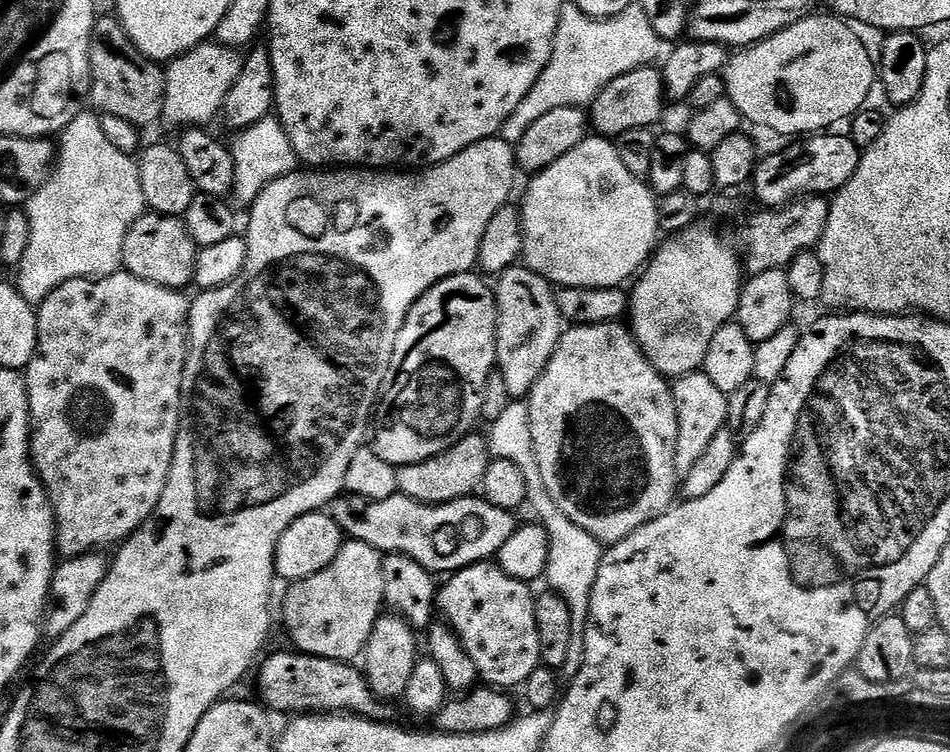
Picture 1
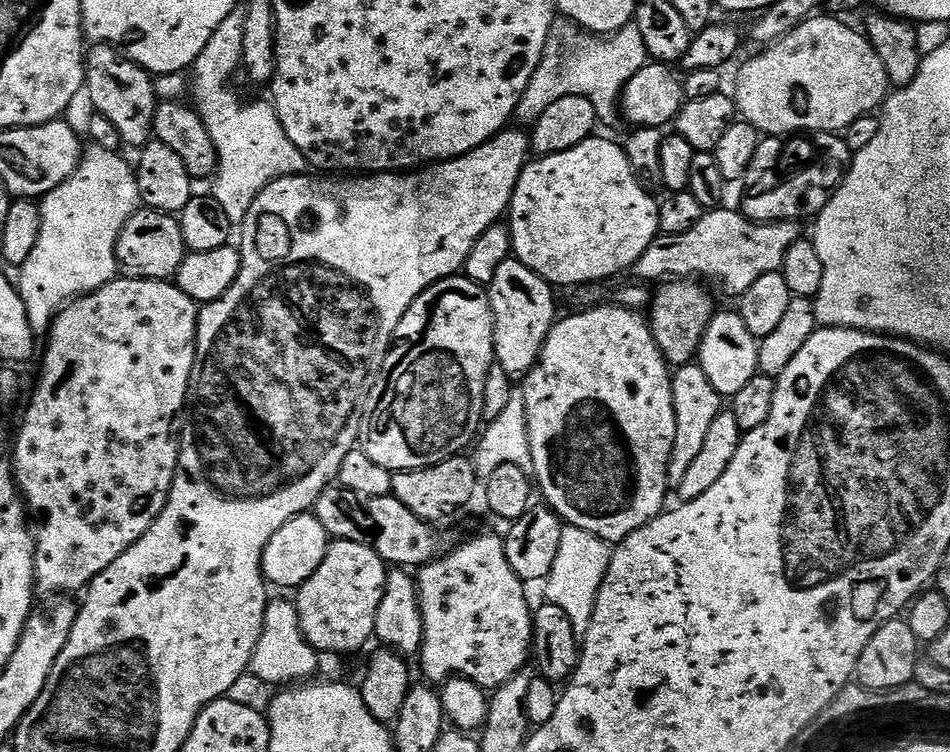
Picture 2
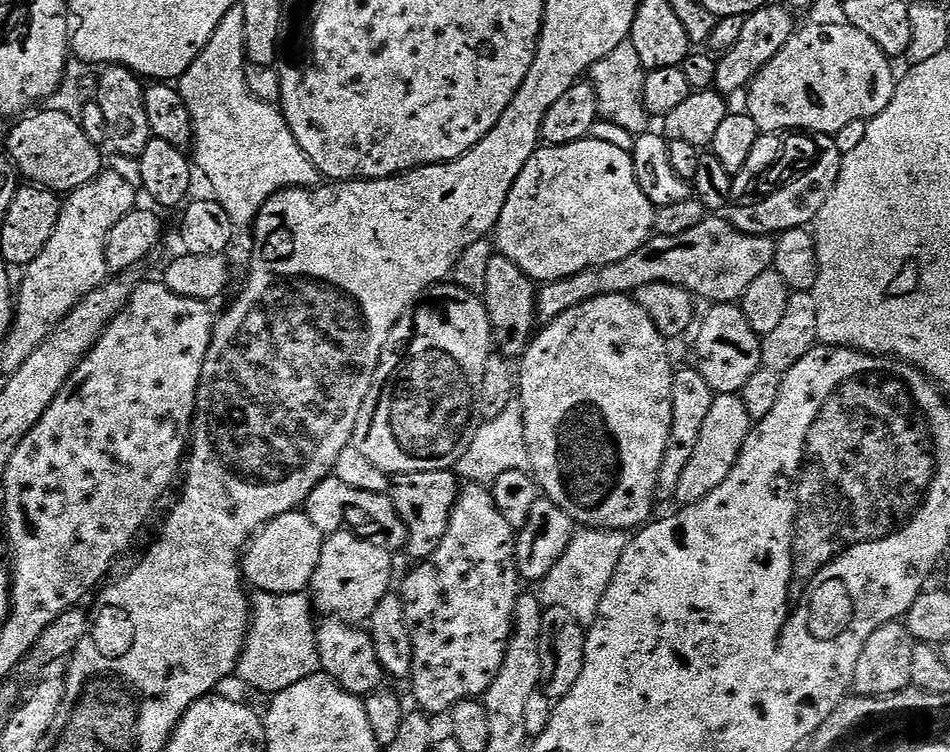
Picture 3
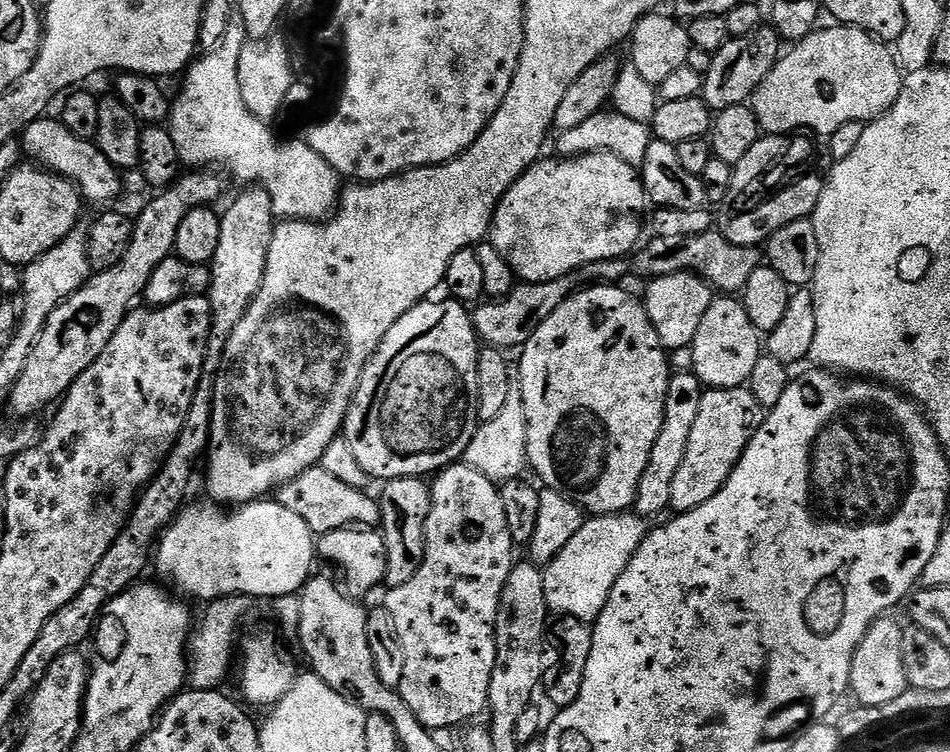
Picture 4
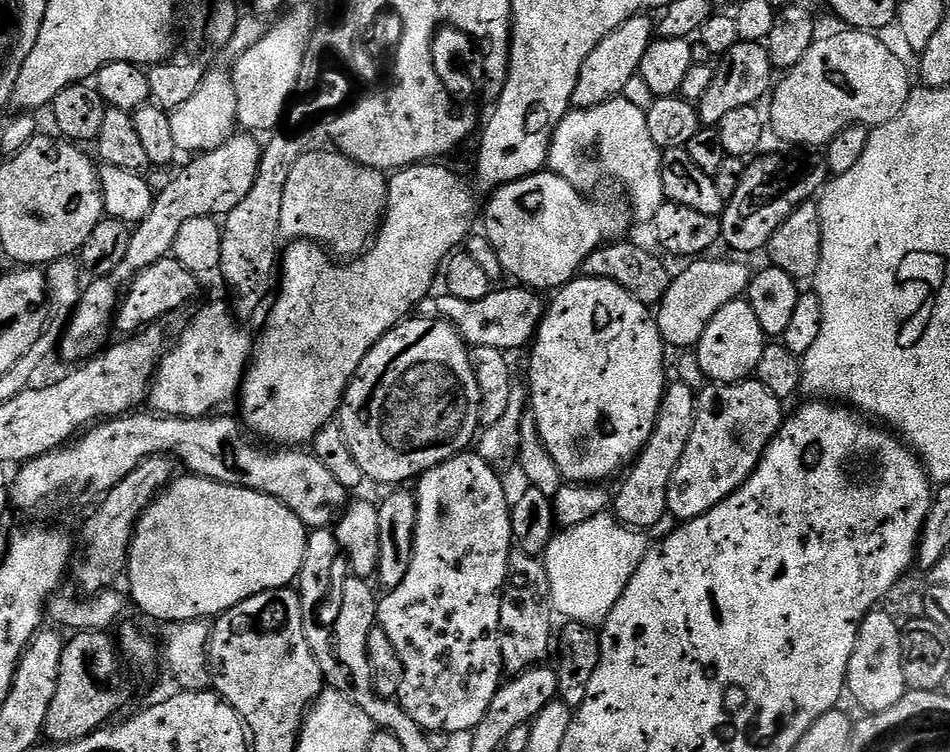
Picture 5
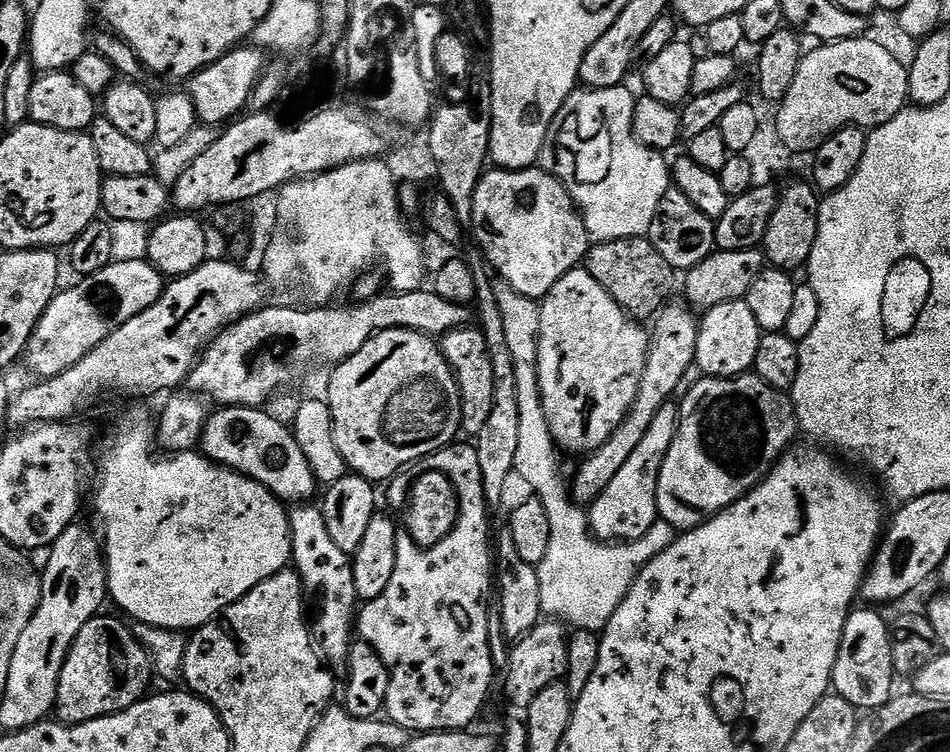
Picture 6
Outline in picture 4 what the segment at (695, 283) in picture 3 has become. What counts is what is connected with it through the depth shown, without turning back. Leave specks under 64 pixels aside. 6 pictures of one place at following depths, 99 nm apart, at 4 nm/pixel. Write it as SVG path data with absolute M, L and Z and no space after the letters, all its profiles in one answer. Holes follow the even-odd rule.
M719 230L694 234L690 238L652 238L649 241L648 245L645 243L631 257L638 275L651 278L679 272L692 272L700 276L707 284L711 284L720 294L743 293L746 282L750 282L750 274L754 274L754 270L762 264L762 252L759 247L738 246L730 242ZM627 259L603 260L602 262L590 262L582 266L576 272L562 278L554 278L550 282L538 282L537 284L517 283L507 296L488 298L475 305L472 312L472 325L476 327L476 335L485 345L501 350L519 350L524 343L570 298L575 292L580 291L582 286L595 286L598 284L621 283L620 279L628 272Z

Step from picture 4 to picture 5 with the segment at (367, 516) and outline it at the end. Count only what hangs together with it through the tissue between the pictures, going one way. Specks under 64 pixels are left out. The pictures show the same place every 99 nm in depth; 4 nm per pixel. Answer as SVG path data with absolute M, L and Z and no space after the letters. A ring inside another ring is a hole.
M140 411L105 419L77 435L63 448L19 465L17 472L20 473L10 480L11 507L44 508L47 504L76 504L83 496L99 498L118 486L118 482L147 456L165 454L171 454L183 467L185 464L191 475L237 484L282 502L309 530L335 525L350 503L349 489L332 477L330 470L326 470L311 451L296 446L261 446L250 439L235 415L185 418Z

